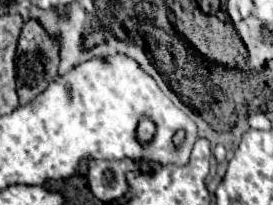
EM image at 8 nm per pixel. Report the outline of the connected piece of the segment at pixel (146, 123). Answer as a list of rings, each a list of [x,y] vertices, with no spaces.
[[[144,119],[139,122],[139,128],[137,128],[137,138],[141,142],[151,141],[155,134],[155,125],[151,120]]]

